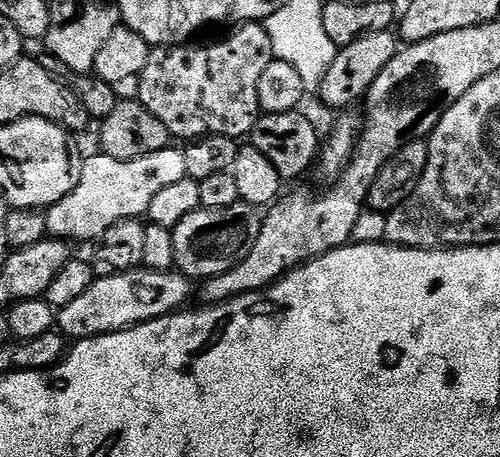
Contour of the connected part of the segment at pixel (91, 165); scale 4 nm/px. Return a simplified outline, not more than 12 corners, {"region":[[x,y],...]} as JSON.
{"region":[[160,149],[84,158],[71,195],[50,205],[54,238],[96,242],[144,218],[187,171]]}

